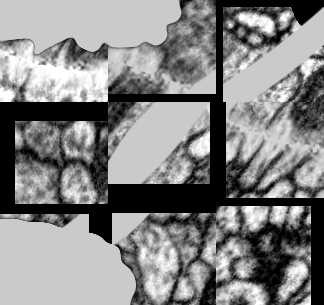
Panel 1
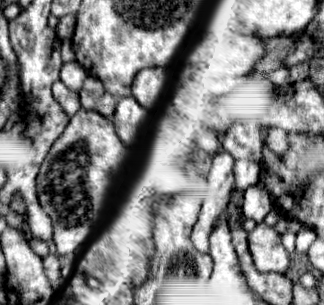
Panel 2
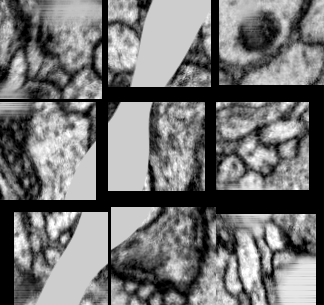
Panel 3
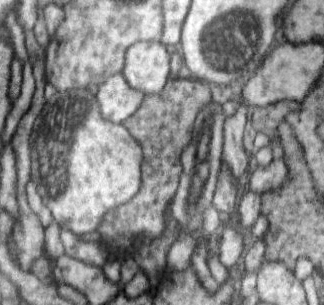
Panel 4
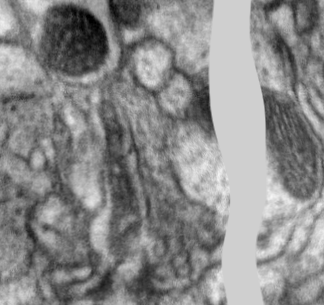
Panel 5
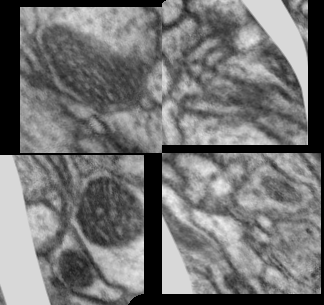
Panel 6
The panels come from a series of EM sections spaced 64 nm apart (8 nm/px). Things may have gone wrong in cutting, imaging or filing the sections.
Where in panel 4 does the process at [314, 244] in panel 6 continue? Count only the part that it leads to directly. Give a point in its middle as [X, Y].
[266, 120]

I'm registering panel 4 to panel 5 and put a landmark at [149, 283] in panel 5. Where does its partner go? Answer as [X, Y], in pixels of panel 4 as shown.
[160, 283]

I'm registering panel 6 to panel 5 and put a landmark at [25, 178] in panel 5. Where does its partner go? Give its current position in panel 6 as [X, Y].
[263, 206]

